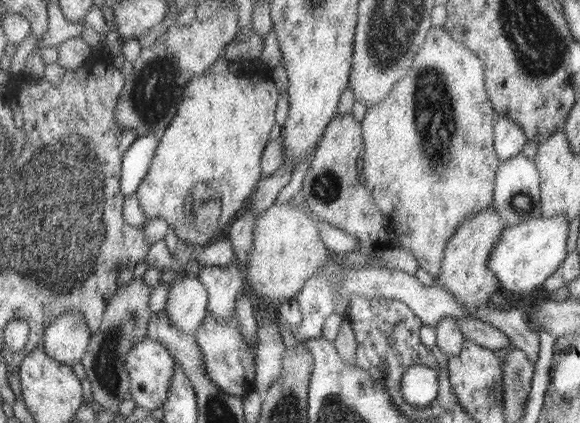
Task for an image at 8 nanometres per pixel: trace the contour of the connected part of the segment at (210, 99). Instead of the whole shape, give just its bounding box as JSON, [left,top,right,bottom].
[136,71,280,245]

